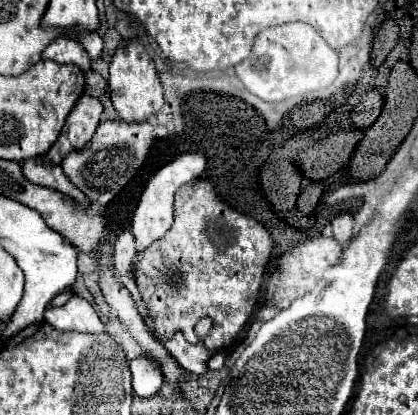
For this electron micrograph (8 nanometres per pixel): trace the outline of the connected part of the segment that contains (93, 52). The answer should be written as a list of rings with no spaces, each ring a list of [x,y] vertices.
[[[90,31],[86,35],[80,35],[80,43],[86,47],[86,51],[88,51],[88,55],[92,59],[100,57],[100,53],[102,53],[102,37],[98,35],[98,31]]]

